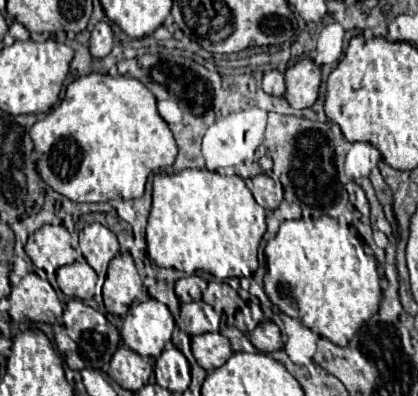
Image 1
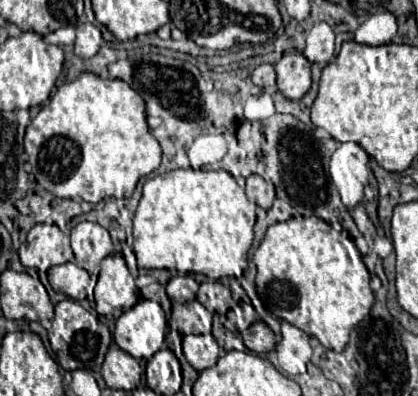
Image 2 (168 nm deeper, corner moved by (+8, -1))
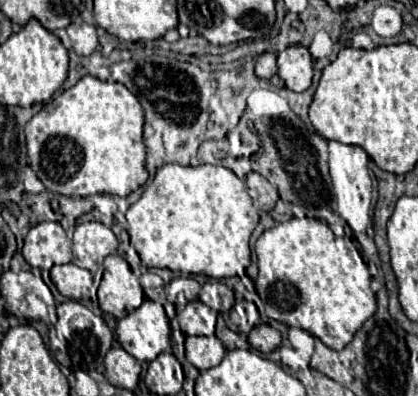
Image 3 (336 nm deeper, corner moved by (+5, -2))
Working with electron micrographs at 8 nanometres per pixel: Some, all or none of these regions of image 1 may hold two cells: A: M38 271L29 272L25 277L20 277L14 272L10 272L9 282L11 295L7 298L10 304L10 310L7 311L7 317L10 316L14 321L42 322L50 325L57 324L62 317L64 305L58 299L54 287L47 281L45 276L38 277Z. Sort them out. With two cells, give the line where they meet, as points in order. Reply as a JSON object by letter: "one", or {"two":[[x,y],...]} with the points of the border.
{"A":"one"}

